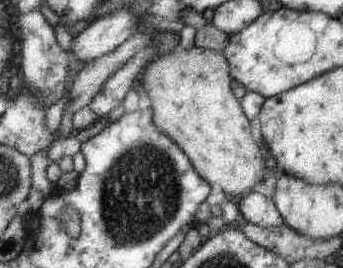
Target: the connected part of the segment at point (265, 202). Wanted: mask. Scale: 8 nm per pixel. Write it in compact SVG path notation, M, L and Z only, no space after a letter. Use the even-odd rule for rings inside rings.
M251 192L240 199L239 204L242 216L248 222L265 228L281 227L286 224L273 198L265 197L258 192Z

